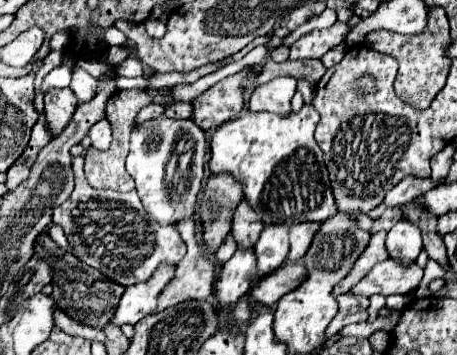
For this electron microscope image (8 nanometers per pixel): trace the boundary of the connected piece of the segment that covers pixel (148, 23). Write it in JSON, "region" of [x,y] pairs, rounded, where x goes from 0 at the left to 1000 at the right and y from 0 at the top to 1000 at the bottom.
{"region":[[[324,54],[315,62],[322,93],[333,107],[354,107],[363,90],[363,70],[348,54]]]}

